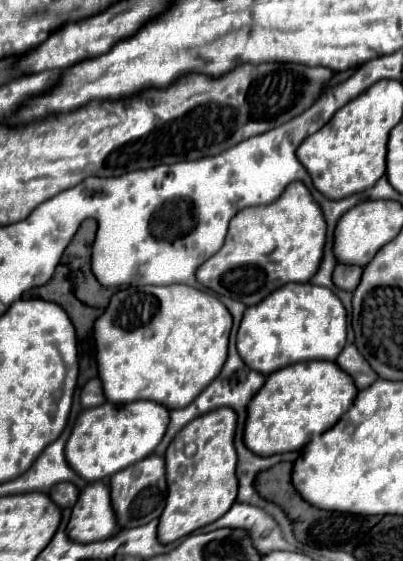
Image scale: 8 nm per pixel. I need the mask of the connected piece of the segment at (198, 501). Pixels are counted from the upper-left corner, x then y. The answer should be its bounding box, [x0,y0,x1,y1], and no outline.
[157,407,237,543]

